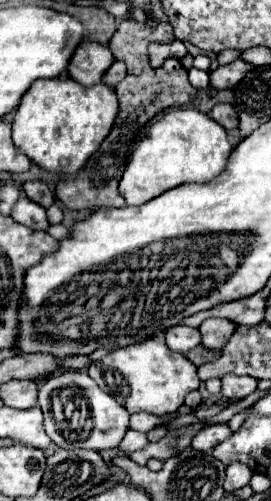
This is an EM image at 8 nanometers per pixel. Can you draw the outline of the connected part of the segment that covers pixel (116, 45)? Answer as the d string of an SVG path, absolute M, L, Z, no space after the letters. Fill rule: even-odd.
M148 16L148 22L144 22L144 24L142 24L142 22L136 22L136 20L124 20L124 22L120 22L116 34L112 36L112 40L110 40L110 44L108 44L110 50L112 50L112 54L114 54L114 58L116 58L116 60L122 60L122 62L128 66L126 78L124 78L122 82L118 82L116 88L114 88L114 90L116 90L116 96L118 96L118 100L120 100L120 114L118 114L118 118L116 118L114 128L112 128L110 134L104 138L102 146L98 148L98 152L94 152L94 154L90 156L90 160L84 164L84 168L82 168L74 178L60 180L60 182L58 182L58 186L56 186L56 196L58 196L60 202L62 202L64 206L68 206L70 210L124 208L124 206L126 206L126 200L124 200L124 198L120 196L120 192L118 192L118 180L120 180L120 176L122 176L122 172L124 172L124 168L126 168L126 162L128 162L128 158L130 158L132 148L136 148L140 136L144 134L144 130L146 130L146 126L148 126L148 122L150 122L156 114L160 114L160 112L164 112L164 110L168 110L168 108L184 106L184 104L190 104L190 102L194 100L194 96L196 96L198 90L188 82L188 70L180 64L180 60L168 58L158 70L152 70L150 64L148 64L148 44L150 44L150 42L170 42L170 40L174 40L174 34L172 34L172 26L170 26L168 22L154 26L154 20L152 20L150 16Z

